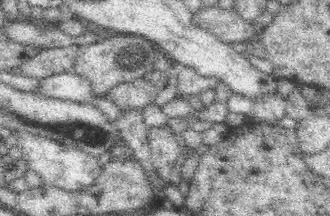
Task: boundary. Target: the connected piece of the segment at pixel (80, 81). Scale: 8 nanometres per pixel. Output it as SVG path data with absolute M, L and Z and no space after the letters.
M73 72L54 74L41 79L34 91L50 98L92 104L99 107L110 122L116 122L120 114L120 111L106 98L91 96L88 80Z

